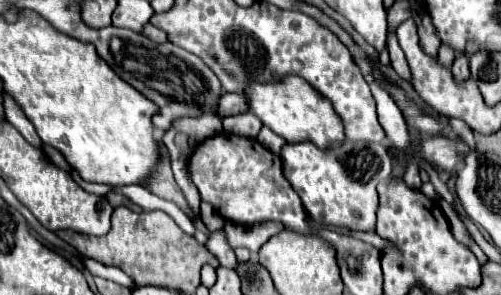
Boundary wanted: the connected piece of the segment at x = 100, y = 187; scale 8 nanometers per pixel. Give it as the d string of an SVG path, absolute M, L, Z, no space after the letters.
M74 169L71 171L72 178L76 181L76 183L81 186L84 190L90 193L94 193L96 195L105 196L108 192L113 190L112 186L108 186L105 184L98 184L98 183L90 183L84 181L78 172Z

